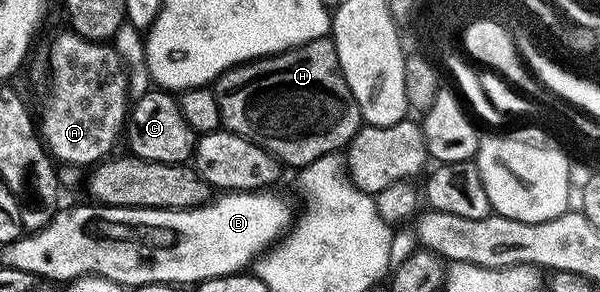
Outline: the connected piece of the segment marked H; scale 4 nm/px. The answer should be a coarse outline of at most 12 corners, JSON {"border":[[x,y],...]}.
{"border":[[328,37],[232,66],[222,127],[285,168],[363,125]]}

